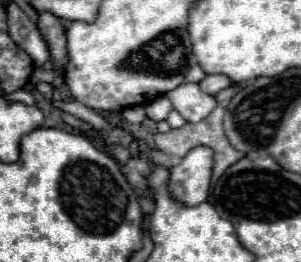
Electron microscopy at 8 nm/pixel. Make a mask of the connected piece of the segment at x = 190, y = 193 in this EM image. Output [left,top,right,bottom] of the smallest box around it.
[168,147,212,207]

